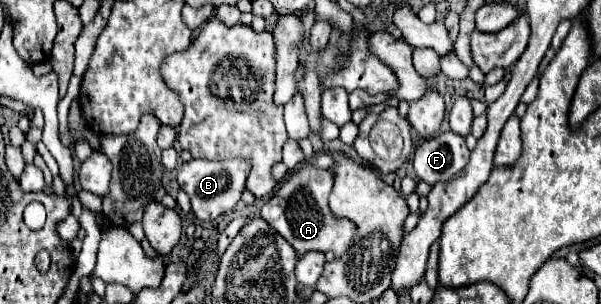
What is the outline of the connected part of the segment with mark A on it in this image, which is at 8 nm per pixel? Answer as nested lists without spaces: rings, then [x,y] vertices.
[[[310,165],[294,173],[260,209],[260,217],[270,223],[302,257],[308,251],[330,253],[340,257],[348,251],[348,243],[354,237],[354,225],[346,219],[334,219],[328,209],[328,195],[332,191],[332,171],[314,169]]]

